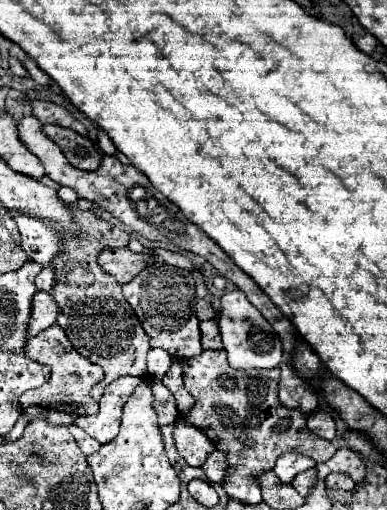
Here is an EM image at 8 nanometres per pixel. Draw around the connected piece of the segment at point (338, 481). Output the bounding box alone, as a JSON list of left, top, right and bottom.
[325,473,355,491]

